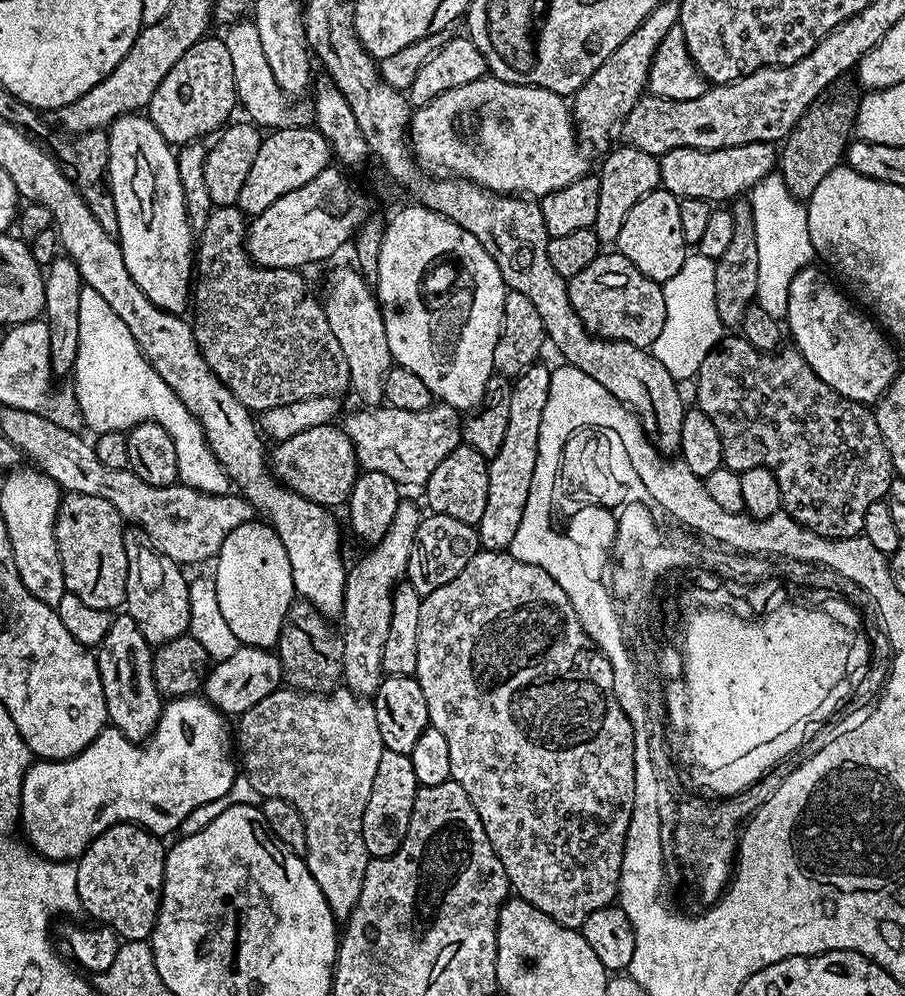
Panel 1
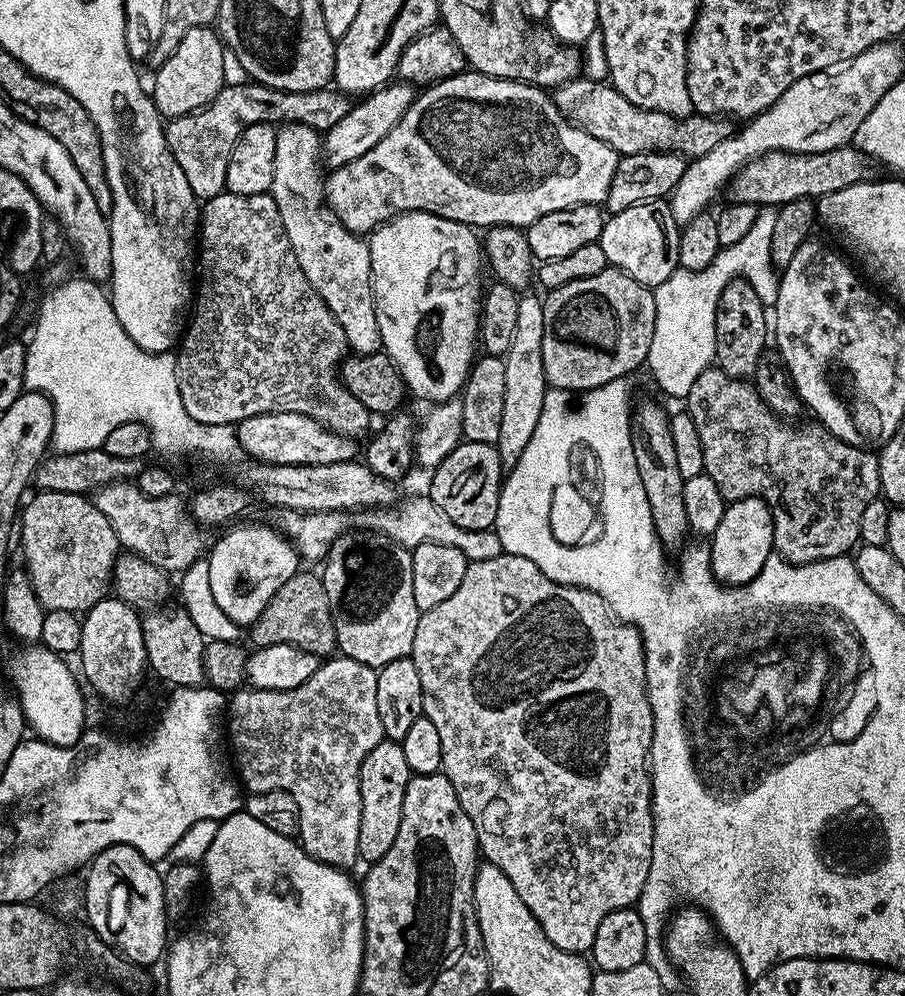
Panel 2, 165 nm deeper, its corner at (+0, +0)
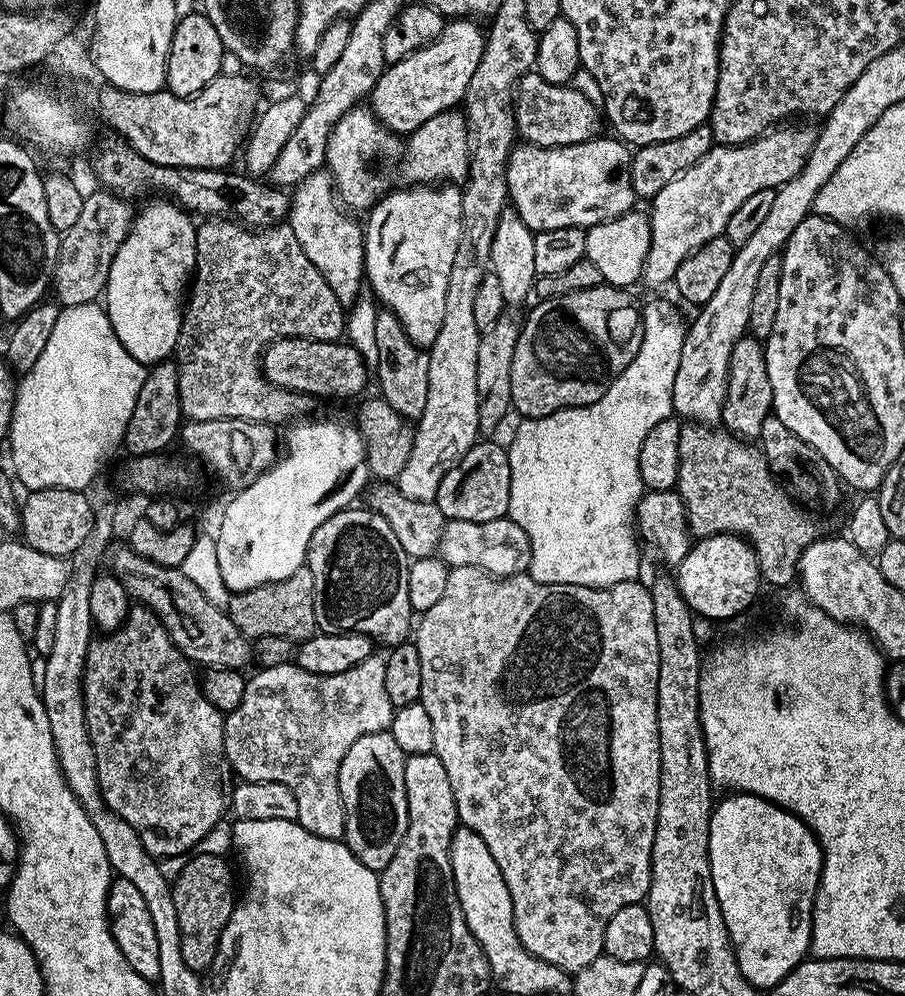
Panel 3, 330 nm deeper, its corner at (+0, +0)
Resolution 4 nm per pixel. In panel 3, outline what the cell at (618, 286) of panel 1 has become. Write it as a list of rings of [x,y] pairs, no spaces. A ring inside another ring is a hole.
[[[603,283],[590,290],[580,290],[574,294],[533,303],[534,306],[529,310],[528,317],[523,317],[518,346],[514,346],[514,362],[510,366],[510,398],[515,415],[518,414],[517,417],[533,420],[554,414],[563,408],[581,408],[587,404],[598,402],[598,398],[602,398],[602,394],[606,394],[606,390],[610,390],[610,386],[618,378],[618,374],[622,374],[622,370],[626,370],[626,366],[630,366],[630,362],[634,362],[634,354],[638,354],[638,350],[642,346],[642,334],[644,333],[642,308],[639,303],[636,305],[632,294],[631,291],[614,288],[610,284]]]

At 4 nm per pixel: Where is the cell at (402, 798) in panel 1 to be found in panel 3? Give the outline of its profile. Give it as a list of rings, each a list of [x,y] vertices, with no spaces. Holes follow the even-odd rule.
[[[391,731],[366,734],[346,750],[346,758],[342,758],[342,766],[338,770],[338,790],[342,794],[344,807],[343,841],[347,844],[358,862],[377,874],[390,866],[390,858],[394,858],[394,850],[402,842],[402,834],[406,834],[408,825],[408,803],[406,802],[406,782],[404,781],[404,751],[398,742],[394,742]]]

